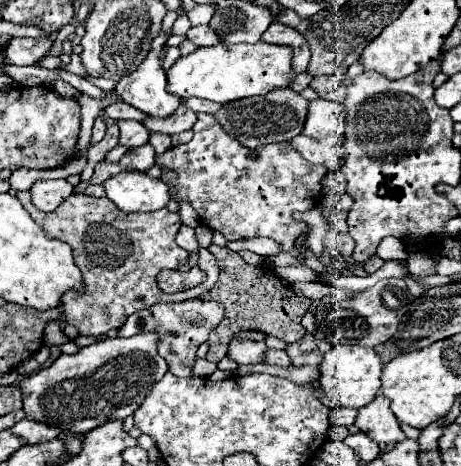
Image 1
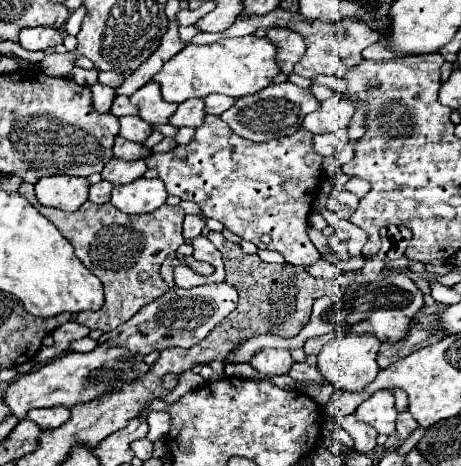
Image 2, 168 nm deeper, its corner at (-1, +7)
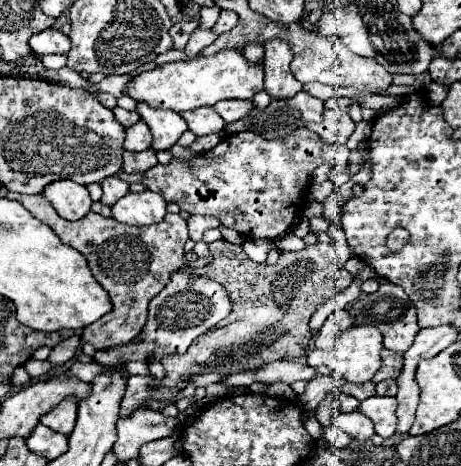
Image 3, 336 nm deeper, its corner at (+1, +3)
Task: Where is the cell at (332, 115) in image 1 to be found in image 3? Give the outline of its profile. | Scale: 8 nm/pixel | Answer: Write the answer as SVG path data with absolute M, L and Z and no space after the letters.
M325 110L323 120L307 124L307 128L319 134L327 144L345 144L355 130L355 122L343 110Z

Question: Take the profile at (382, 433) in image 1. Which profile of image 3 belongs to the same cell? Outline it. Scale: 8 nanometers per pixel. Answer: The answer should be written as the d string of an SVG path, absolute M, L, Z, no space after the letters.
M371 396L371 398L363 400L357 410L361 414L365 414L367 418L371 418L373 424L375 424L375 432L381 438L387 440L387 438L391 438L395 434L395 424L397 424L395 408L397 408L397 400L395 398Z

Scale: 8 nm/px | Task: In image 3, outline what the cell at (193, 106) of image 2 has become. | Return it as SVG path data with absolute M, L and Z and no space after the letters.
M201 106L195 112L183 112L181 116L187 122L189 130L197 136L211 134L211 132L221 132L225 128L225 120L213 108Z

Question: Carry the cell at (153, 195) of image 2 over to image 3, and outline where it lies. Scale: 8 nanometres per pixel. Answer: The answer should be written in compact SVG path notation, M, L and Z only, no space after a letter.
M145 190L145 192L129 192L125 194L121 200L117 200L117 204L111 206L113 218L123 222L123 224L131 224L131 226L147 226L153 222L163 220L167 202L161 198L161 194Z

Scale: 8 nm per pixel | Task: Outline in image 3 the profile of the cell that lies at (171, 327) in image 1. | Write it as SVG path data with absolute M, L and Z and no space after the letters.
M177 270L171 274L169 284L149 302L149 318L143 330L139 332L137 340L107 350L97 350L93 354L93 360L103 366L117 366L133 360L141 360L149 364L161 360L167 354L183 354L195 338L203 336L207 330L215 328L225 316L229 316L231 308L233 306L229 294L225 292L225 288L221 288L221 284L205 276L193 280L187 272Z

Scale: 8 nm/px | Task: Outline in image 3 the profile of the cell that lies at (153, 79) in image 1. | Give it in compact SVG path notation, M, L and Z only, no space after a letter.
M137 102L137 112L141 114L141 118L145 120L145 124L149 126L149 130L155 138L153 150L169 150L181 138L181 134L187 130L185 120L177 112L155 110L141 102Z

